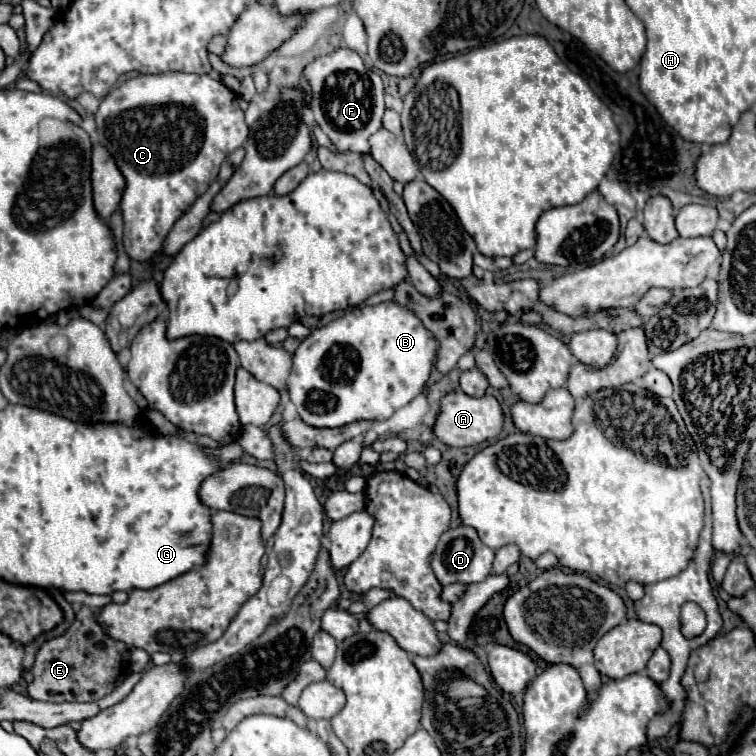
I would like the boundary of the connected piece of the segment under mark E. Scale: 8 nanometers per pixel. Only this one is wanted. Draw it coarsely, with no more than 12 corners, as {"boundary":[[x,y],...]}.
{"boundary":[[82,605],[46,641],[28,695],[90,703],[130,673],[130,647]]}

